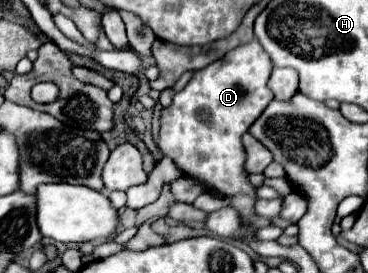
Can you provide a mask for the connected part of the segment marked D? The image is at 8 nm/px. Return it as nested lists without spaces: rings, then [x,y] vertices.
[[[257,39],[249,41],[249,45],[241,45],[237,49],[231,49],[221,57],[221,61],[207,65],[201,71],[195,71],[191,81],[185,85],[183,91],[179,91],[173,97],[171,107],[163,109],[161,113],[161,133],[159,133],[159,149],[163,155],[171,157],[185,175],[195,177],[203,181],[209,189],[231,197],[231,207],[239,211],[241,217],[253,215],[253,203],[255,203],[255,187],[249,185],[247,173],[243,171],[245,163],[245,151],[241,145],[241,135],[249,129],[249,125],[263,113],[263,109],[273,99],[273,93],[267,87],[269,75],[271,75],[273,63],[265,49],[261,49],[261,43]]]

